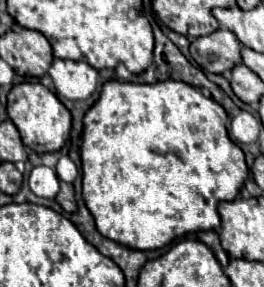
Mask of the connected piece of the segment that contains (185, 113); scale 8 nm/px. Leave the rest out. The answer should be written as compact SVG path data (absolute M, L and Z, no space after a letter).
M108 81L104 83L104 93L100 91L98 101L94 103L94 107L90 107L90 111L84 115L84 131L82 131L82 147L80 147L80 159L82 159L82 197L84 203L88 207L88 211L92 213L94 221L96 221L96 229L124 245L124 247L132 247L132 249L140 249L140 251L152 251L152 249L160 249L164 245L168 245L172 239L182 237L186 233L196 233L196 231L218 231L220 229L220 215L216 211L216 205L220 201L234 201L238 197L240 187L244 185L246 177L248 177L248 165L244 159L242 149L228 137L226 122L228 115L224 108L218 103L214 103L212 99L204 97L200 93L200 89L182 83L182 81L158 81L152 85L136 85L136 83L120 83L120 81Z

